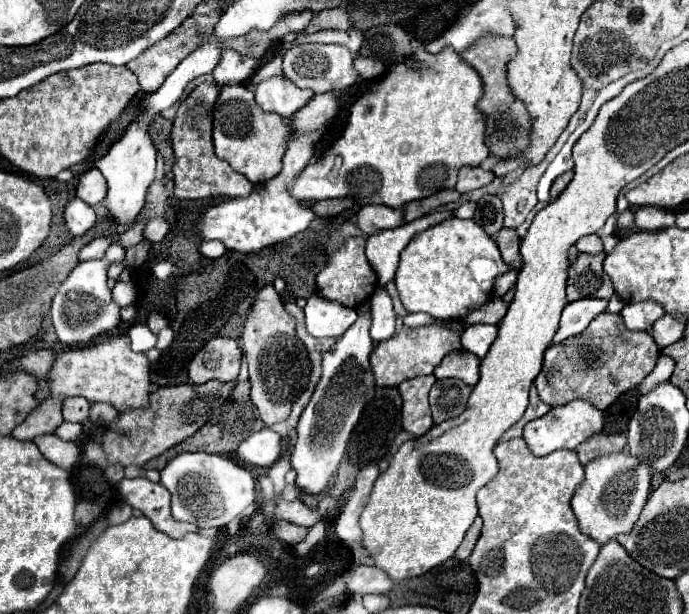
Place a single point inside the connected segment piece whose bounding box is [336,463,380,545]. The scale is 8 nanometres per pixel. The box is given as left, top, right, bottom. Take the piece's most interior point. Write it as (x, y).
(347, 528)

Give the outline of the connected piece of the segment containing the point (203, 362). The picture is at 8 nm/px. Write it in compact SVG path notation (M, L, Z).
M216 337L210 339L190 361L188 375L194 385L208 383L212 379L232 383L240 371L240 347L234 339Z

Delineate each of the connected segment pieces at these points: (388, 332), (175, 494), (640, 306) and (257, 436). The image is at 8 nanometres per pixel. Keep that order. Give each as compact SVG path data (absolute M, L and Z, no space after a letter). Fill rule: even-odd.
M378 289L371 297L372 325L370 336L374 341L384 341L394 335L396 315L392 309L392 299L386 289Z
M180 453L162 471L162 485L172 493L172 515L178 521L196 523L200 529L224 527L238 517L256 497L256 479L250 469L236 465L222 455Z
M642 301L642 303L628 303L622 309L622 317L628 329L632 331L648 331L654 321L664 315L664 307L658 301Z
M268 427L244 439L236 449L236 455L244 463L256 467L270 467L280 457L280 453L282 453L280 435Z

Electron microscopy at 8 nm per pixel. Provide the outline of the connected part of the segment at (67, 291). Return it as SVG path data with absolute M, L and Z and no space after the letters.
M110 245L106 249L106 255L102 259L90 259L84 263L78 263L72 273L66 277L66 281L60 285L58 293L54 295L50 315L56 329L58 339L64 345L86 345L90 339L114 329L120 323L120 309L112 305L110 289L106 287L106 273L112 263L124 261L124 247L122 245Z

